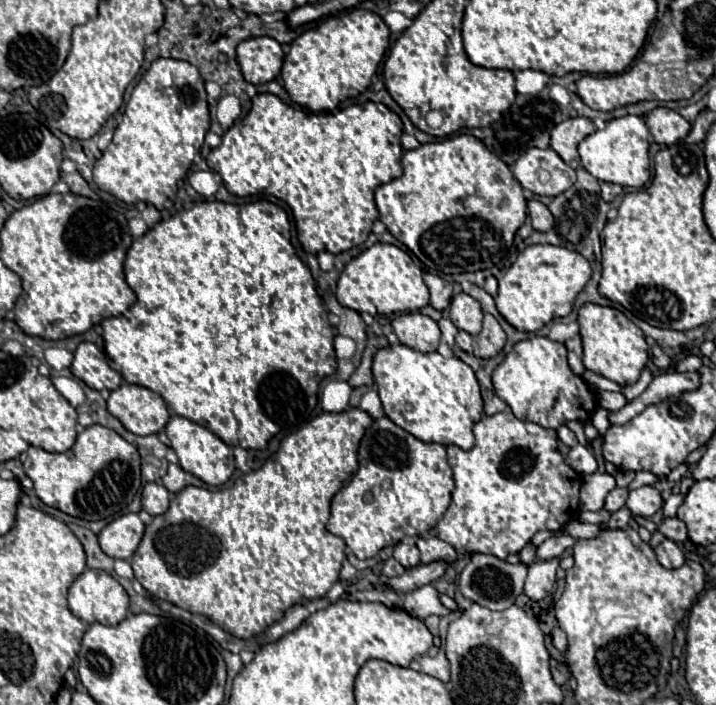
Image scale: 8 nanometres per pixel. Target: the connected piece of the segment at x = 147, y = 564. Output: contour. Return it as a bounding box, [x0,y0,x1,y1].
[130,409,372,639]

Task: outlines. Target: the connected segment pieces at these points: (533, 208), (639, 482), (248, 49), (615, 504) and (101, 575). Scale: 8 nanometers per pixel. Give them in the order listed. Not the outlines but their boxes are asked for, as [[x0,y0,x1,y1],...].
[[528,201,554,231],[628,471,659,491],[238,37,284,83],[604,489,628,513],[68,569,128,625]]

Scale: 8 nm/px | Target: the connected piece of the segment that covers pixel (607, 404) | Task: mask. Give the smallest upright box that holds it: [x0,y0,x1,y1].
[598,391,626,409]

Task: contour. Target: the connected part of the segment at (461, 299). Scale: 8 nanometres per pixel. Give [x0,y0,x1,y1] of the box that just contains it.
[450,293,482,335]

